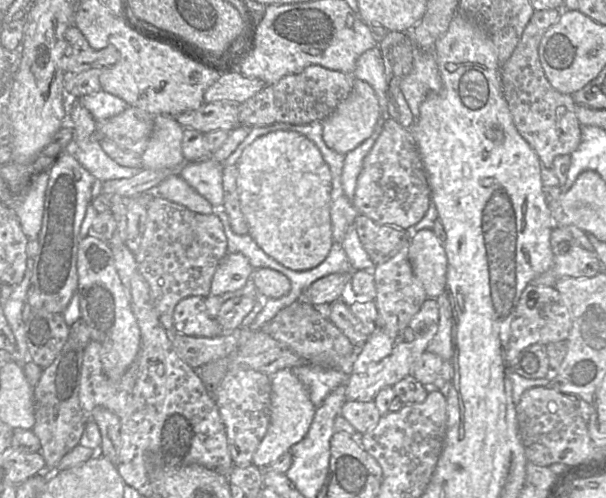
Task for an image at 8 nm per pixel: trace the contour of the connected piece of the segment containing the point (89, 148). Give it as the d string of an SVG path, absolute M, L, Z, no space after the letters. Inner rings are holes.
M93 135L83 144L71 142L71 153L98 183L106 180L130 178L136 175L139 170L120 166L109 157L100 146L100 137Z

